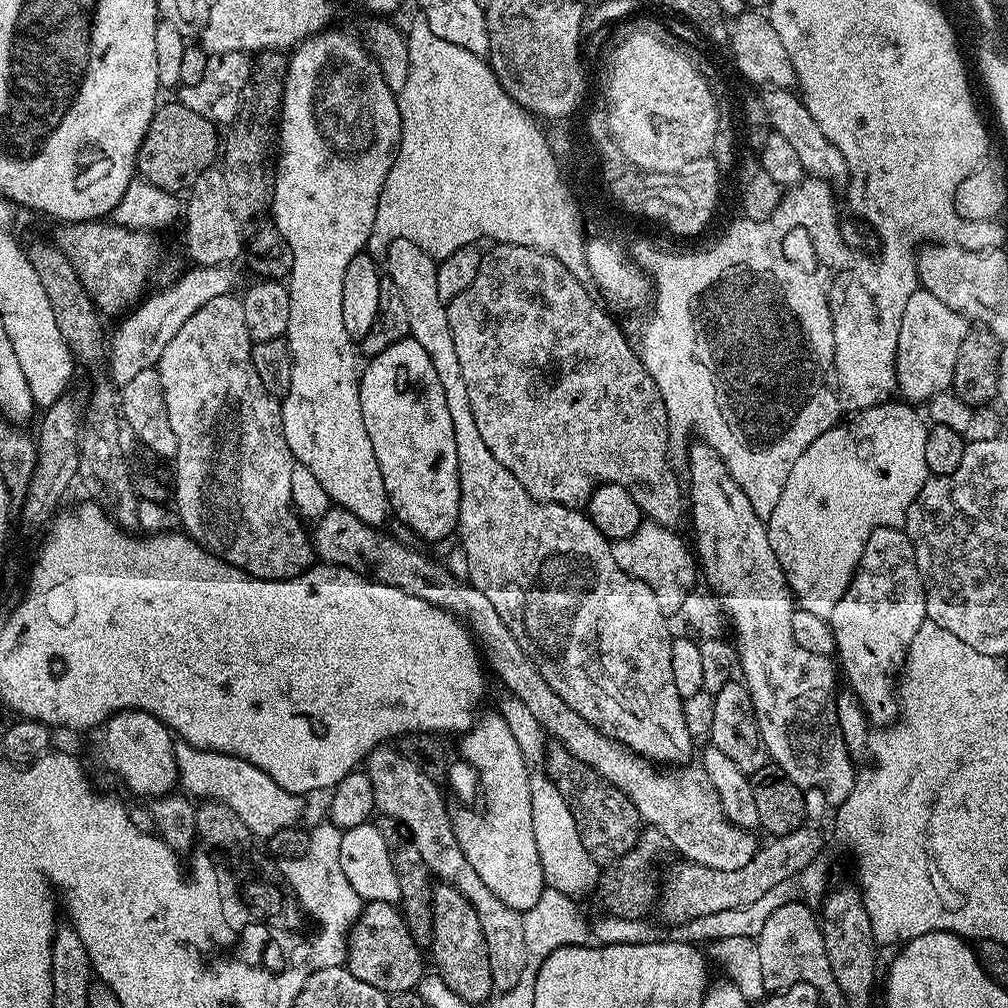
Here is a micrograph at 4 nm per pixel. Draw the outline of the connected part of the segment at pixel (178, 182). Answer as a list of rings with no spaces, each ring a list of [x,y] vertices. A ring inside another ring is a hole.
[[[173,102],[173,104],[161,103],[152,115],[150,130],[146,130],[146,138],[140,147],[140,153],[136,155],[136,167],[139,175],[144,180],[160,187],[164,191],[175,194],[183,193],[191,188],[194,182],[198,182],[198,174],[202,174],[207,168],[213,167],[217,163],[218,153],[222,148],[222,136],[217,125],[208,120],[202,114],[194,114],[185,104]]]

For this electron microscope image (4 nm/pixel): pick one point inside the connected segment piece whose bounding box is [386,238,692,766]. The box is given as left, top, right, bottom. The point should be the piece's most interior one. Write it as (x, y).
(596, 635)

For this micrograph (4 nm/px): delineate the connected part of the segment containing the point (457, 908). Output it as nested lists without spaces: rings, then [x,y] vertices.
[[[443,882],[432,886],[432,946],[430,960],[436,963],[435,971],[454,990],[465,1005],[480,1004],[488,995],[493,995],[490,954],[486,946],[486,934],[482,934],[482,922],[474,914],[474,906],[454,890],[454,886]]]

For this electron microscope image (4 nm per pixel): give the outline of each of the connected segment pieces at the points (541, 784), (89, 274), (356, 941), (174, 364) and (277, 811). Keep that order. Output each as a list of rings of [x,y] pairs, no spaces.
[[[533,771],[530,782],[530,818],[534,822],[534,842],[538,842],[538,858],[542,862],[542,874],[545,885],[558,894],[581,898],[587,892],[595,893],[600,883],[601,865],[582,846],[574,814],[566,806],[566,798],[554,786],[554,782],[543,771]]]
[[[108,222],[65,223],[61,227],[64,229],[60,232],[58,247],[74,266],[80,285],[96,305],[97,312],[105,317],[119,317],[145,295],[144,287],[160,264],[160,244],[151,231],[136,231],[115,222],[104,223]]]
[[[368,900],[348,934],[348,954],[346,967],[354,978],[370,982],[380,992],[395,994],[411,992],[426,974],[425,953],[410,938],[404,916],[396,904],[384,900]]]
[[[229,294],[229,295],[226,295],[226,296],[219,296],[219,297],[218,297],[218,298],[210,298],[210,302],[206,302],[206,306],[202,306],[202,307],[201,307],[201,308],[200,308],[200,309],[198,309],[198,310],[197,310],[197,311],[196,311],[196,312],[195,312],[195,313],[194,313],[194,314],[190,314],[190,318],[186,318],[186,322],[182,322],[182,330],[178,330],[178,334],[174,334],[174,338],[170,338],[170,343],[168,343],[168,344],[167,344],[167,346],[166,346],[166,350],[162,350],[162,358],[161,358],[161,359],[160,359],[160,363],[159,363],[159,365],[158,365],[158,371],[159,371],[159,373],[160,373],[160,385],[161,385],[161,386],[162,386],[162,398],[163,398],[163,399],[164,399],[164,401],[165,401],[165,402],[166,402],[166,414],[167,414],[167,415],[168,415],[168,417],[169,417],[169,418],[170,418],[170,430],[174,430],[174,438],[178,438],[178,450],[177,450],[177,451],[176,451],[176,454],[175,454],[175,457],[174,457],[174,463],[176,463],[176,488],[175,488],[175,484],[174,484],[174,500],[175,500],[175,496],[176,496],[176,512],[177,512],[177,513],[176,513],[176,512],[175,512],[175,515],[176,515],[176,516],[177,516],[177,517],[178,517],[178,520],[179,520],[179,516],[178,516],[178,515],[180,515],[180,520],[181,520],[181,522],[182,522],[182,523],[184,523],[184,525],[182,525],[182,528],[183,528],[183,531],[184,531],[184,532],[185,532],[185,533],[187,533],[187,535],[189,535],[189,536],[191,536],[191,537],[192,537],[192,539],[193,539],[193,540],[196,540],[196,541],[198,541],[198,542],[199,542],[199,544],[200,544],[200,545],[201,545],[201,546],[202,546],[202,547],[203,547],[203,548],[207,548],[207,549],[208,549],[208,551],[209,551],[209,552],[213,552],[213,554],[215,554],[215,555],[216,555],[216,556],[221,556],[221,558],[223,558],[223,559],[224,559],[224,560],[225,560],[225,561],[226,561],[226,562],[227,562],[227,563],[228,563],[228,564],[232,564],[232,565],[234,565],[234,566],[235,566],[235,568],[242,568],[242,569],[244,569],[244,571],[246,571],[246,572],[248,572],[248,573],[250,573],[250,575],[252,575],[252,576],[256,576],[256,577],[258,577],[258,578],[259,578],[259,579],[260,579],[260,580],[289,580],[289,579],[290,579],[290,578],[294,578],[294,577],[295,577],[295,576],[297,576],[297,575],[298,575],[298,574],[302,574],[302,573],[303,573],[303,572],[305,572],[305,570],[306,570],[306,569],[308,569],[308,568],[311,568],[311,567],[313,567],[313,564],[314,564],[314,553],[313,553],[313,541],[312,541],[312,540],[311,540],[311,539],[310,539],[310,536],[309,536],[309,533],[308,533],[308,532],[307,532],[307,531],[306,531],[306,533],[304,533],[304,528],[303,528],[303,526],[302,526],[302,525],[300,525],[300,523],[302,523],[302,520],[301,520],[301,517],[300,517],[300,516],[299,516],[299,515],[297,515],[297,513],[296,513],[296,512],[295,512],[295,511],[294,511],[294,505],[293,505],[293,502],[292,502],[292,491],[291,491],[291,490],[290,490],[290,474],[291,474],[291,473],[292,473],[292,469],[293,469],[293,467],[294,467],[294,461],[293,461],[293,459],[292,459],[292,451],[291,451],[291,450],[290,450],[290,446],[289,446],[289,445],[288,445],[288,443],[287,443],[287,442],[286,442],[286,434],[285,434],[285,433],[284,433],[284,423],[283,423],[283,422],[282,422],[282,414],[281,414],[281,413],[280,413],[280,409],[281,409],[281,407],[282,407],[282,404],[281,404],[281,401],[280,401],[280,400],[279,400],[279,399],[277,399],[277,397],[274,397],[274,396],[272,396],[272,395],[271,395],[271,394],[269,394],[269,393],[268,393],[268,391],[267,391],[267,390],[266,390],[266,386],[262,386],[262,378],[258,378],[258,370],[254,370],[254,362],[253,362],[253,361],[252,361],[252,345],[253,345],[253,343],[254,343],[254,342],[253,342],[253,340],[252,340],[252,339],[251,339],[251,338],[250,338],[250,334],[249,334],[249,333],[248,333],[248,331],[247,331],[247,330],[246,330],[246,314],[242,314],[242,299],[240,299],[240,298],[237,298],[237,297],[235,297],[235,298],[234,298],[234,297],[235,297],[235,295],[232,295],[232,294]]]
[[[183,742],[176,744],[176,775],[183,791],[189,797],[211,798],[220,801],[242,817],[253,837],[268,841],[278,830],[295,828],[301,823],[305,797],[296,796],[290,790],[282,790],[270,774],[258,770],[250,762],[225,752],[209,752],[207,748],[194,748]]]

